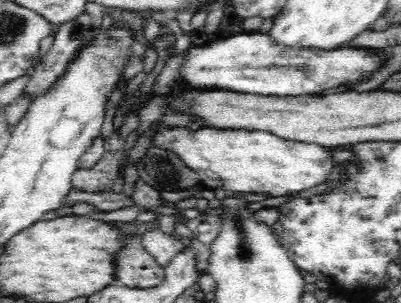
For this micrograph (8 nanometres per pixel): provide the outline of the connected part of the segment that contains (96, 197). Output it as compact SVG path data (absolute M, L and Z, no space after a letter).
M71 189L64 203L71 205L73 202L89 202L94 205L95 209L102 212L135 206L135 198L132 195L125 195L123 192L114 193L113 190L87 193Z

